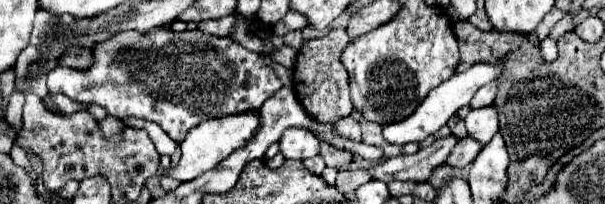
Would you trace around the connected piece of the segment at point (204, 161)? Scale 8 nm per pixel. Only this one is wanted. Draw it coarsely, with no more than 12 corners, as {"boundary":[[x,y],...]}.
{"boundary":[[254,110],[212,118],[180,142],[168,170],[190,182],[246,146],[260,128]]}

